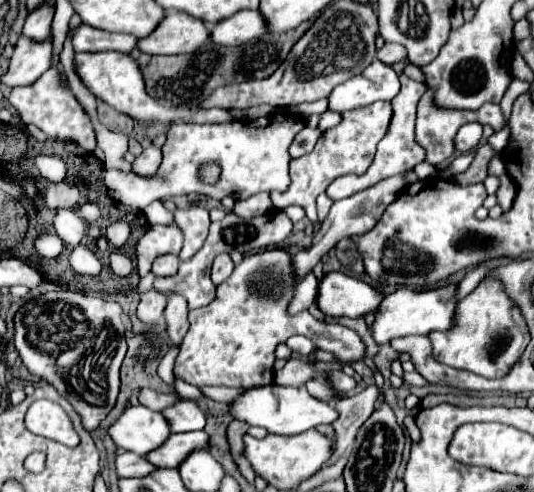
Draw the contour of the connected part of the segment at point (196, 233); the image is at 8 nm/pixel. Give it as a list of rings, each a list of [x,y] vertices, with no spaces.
[[[201,206],[177,208],[175,224],[183,230],[183,250],[179,252],[179,258],[189,260],[203,246],[203,240],[207,238],[209,212]]]

